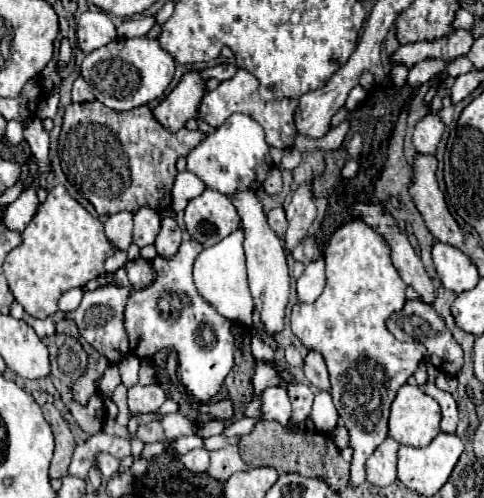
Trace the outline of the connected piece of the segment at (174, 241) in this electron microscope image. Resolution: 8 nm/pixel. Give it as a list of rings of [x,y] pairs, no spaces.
[[[162,216],[162,230],[160,230],[154,246],[158,250],[158,256],[162,256],[162,258],[172,258],[178,252],[180,228],[178,228],[174,218]]]

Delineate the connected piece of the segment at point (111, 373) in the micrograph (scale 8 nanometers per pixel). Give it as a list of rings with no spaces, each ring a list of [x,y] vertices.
[[[110,364],[102,376],[102,382],[100,382],[100,396],[102,398],[110,398],[114,388],[120,384],[120,372],[118,372],[118,366],[116,364]]]

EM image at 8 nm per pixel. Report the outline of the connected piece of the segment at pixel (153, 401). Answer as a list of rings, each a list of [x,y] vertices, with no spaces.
[[[158,384],[150,386],[132,386],[128,390],[128,408],[132,414],[144,414],[144,412],[156,412],[166,400],[164,390]]]

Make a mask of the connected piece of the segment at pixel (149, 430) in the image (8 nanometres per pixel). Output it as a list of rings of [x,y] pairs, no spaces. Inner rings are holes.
[[[150,422],[146,426],[138,426],[134,436],[138,436],[142,442],[164,442],[166,440],[160,422]]]

